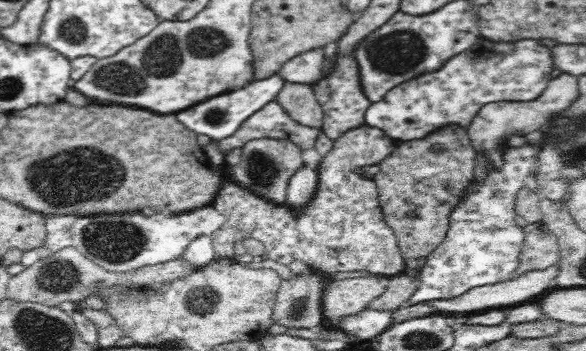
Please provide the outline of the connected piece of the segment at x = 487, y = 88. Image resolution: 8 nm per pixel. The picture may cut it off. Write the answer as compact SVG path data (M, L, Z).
M480 36L471 48L449 58L439 69L402 82L379 102L371 103L365 124L384 130L395 142L425 138L448 123L467 129L475 114L489 102L527 102L539 98L547 88L547 78L553 78L547 72L553 69L553 54L543 42L495 42Z

